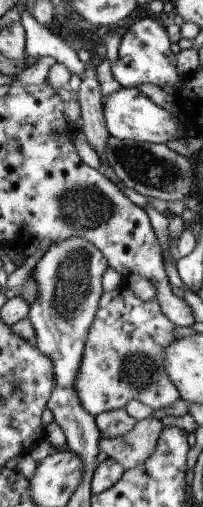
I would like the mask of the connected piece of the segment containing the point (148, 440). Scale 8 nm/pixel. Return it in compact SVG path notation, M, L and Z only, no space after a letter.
M155 418L137 421L136 426L120 438L101 438L100 452L119 462L125 470L144 464L160 438L164 424Z

